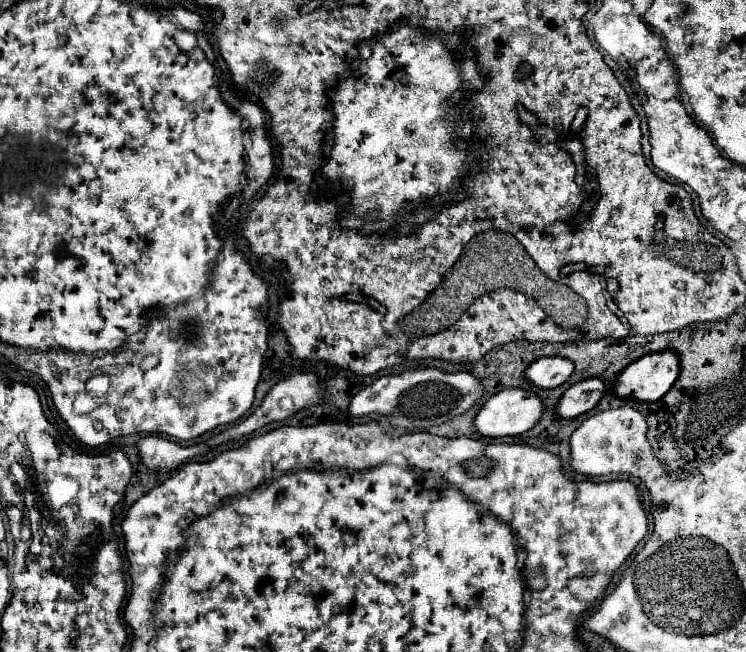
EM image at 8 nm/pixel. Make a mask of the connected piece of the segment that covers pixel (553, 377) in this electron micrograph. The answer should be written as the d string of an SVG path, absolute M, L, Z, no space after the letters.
M559 356L535 360L525 372L527 380L531 380L539 388L557 388L571 374L573 374L573 362Z

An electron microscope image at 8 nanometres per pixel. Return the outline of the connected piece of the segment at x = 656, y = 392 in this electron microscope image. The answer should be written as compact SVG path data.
M675 350L651 352L633 362L617 382L613 392L623 398L635 398L643 402L657 402L679 376L679 356Z

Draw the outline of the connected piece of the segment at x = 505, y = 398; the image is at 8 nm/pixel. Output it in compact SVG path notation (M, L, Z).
M505 388L491 396L475 418L483 436L517 436L531 430L543 416L543 400L523 388Z

